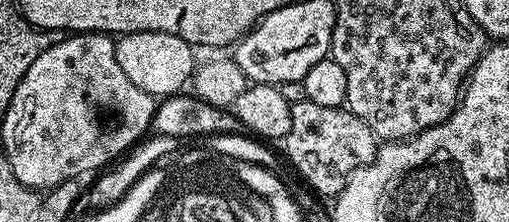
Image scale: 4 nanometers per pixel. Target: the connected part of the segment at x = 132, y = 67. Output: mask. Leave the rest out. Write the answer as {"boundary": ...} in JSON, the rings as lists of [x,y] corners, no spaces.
{"boundary":[[[129,31],[115,42],[115,61],[119,61],[123,74],[139,85],[143,93],[154,97],[182,94],[190,86],[195,62],[195,48],[175,33],[162,31]]]}

